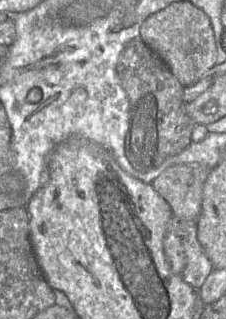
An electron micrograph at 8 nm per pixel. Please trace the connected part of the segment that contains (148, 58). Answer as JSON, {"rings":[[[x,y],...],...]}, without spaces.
{"rings":[[[141,37],[126,44],[116,63],[116,72],[129,102],[129,125],[125,137],[126,157],[136,170],[146,172],[155,169],[169,157],[179,154],[192,141],[203,137],[206,127],[197,125],[185,111],[184,86]]]}

